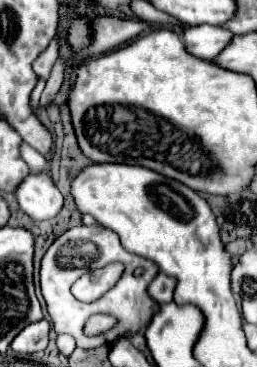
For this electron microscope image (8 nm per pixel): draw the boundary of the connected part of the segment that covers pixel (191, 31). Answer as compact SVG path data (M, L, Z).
M201 24L201 26L187 26L183 30L183 42L185 48L203 60L213 60L217 54L223 52L227 42L231 42L233 34L225 26L211 26L211 24Z

